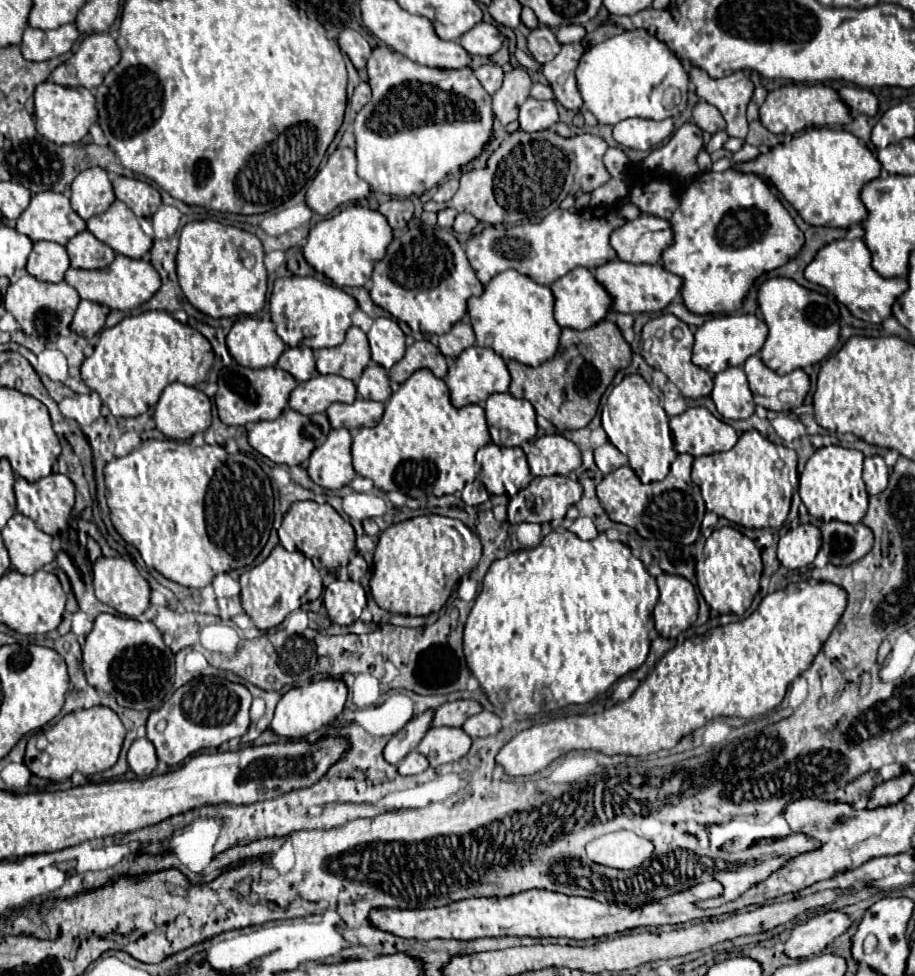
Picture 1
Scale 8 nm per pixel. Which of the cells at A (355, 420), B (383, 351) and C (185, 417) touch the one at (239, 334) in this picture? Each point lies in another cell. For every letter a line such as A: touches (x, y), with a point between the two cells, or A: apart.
A: apart
B: apart
C: apart

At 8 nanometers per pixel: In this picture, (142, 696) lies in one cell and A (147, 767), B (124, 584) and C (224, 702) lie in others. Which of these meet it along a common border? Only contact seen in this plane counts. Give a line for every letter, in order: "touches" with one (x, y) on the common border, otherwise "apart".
A: apart
B: touches (129, 617)
C: touches (162, 704)

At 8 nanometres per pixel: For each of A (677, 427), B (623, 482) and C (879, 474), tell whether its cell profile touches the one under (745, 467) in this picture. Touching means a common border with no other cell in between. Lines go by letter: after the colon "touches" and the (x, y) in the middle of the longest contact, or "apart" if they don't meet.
A: touches (719, 451)
B: touches (697, 485)
C: apart

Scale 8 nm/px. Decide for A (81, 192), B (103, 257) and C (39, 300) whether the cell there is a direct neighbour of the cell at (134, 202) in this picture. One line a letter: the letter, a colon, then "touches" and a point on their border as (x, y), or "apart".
A: touches (112, 188)
B: apart
C: apart

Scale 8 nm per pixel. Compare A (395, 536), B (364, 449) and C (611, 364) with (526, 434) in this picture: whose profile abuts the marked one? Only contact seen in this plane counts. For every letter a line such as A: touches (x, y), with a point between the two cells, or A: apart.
A: apart
B: touches (486, 422)
C: touches (525, 400)

